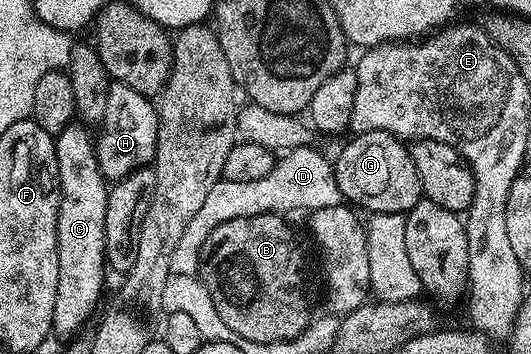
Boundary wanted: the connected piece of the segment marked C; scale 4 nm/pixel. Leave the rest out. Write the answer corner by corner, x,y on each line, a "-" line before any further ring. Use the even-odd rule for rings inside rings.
76,120
54,135
59,169
57,212
57,304
53,308
52,331
74,336
92,321
91,313
103,294
103,270
107,253
108,179
103,177
95,155
93,134

